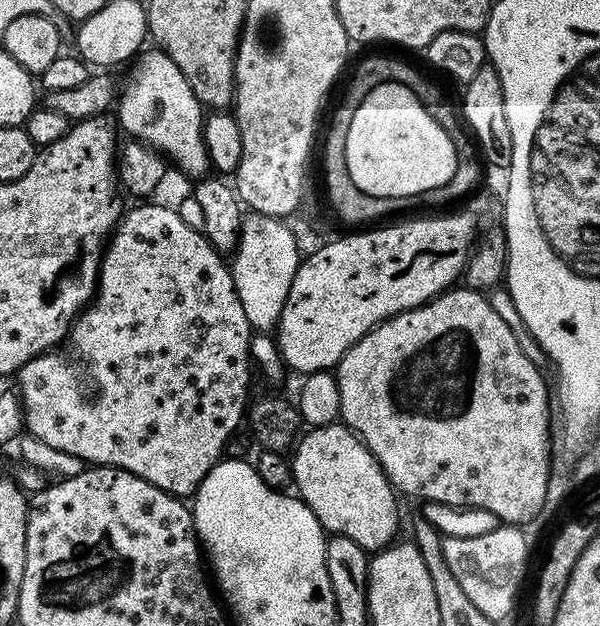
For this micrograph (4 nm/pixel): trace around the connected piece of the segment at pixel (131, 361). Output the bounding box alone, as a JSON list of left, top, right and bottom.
[16,201,251,497]

